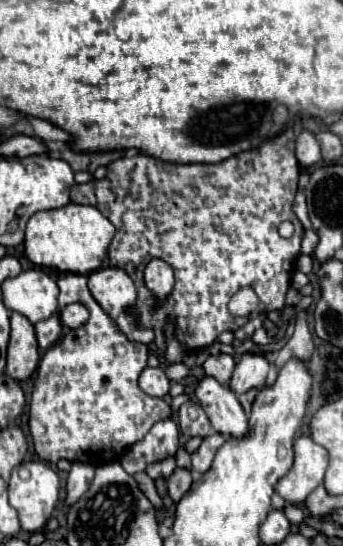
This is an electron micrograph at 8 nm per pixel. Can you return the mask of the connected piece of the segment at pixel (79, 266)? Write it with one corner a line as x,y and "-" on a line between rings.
67,203
59,209
31,215
25,229
25,255
41,267
89,275
101,267
113,235
115,227
95,207

